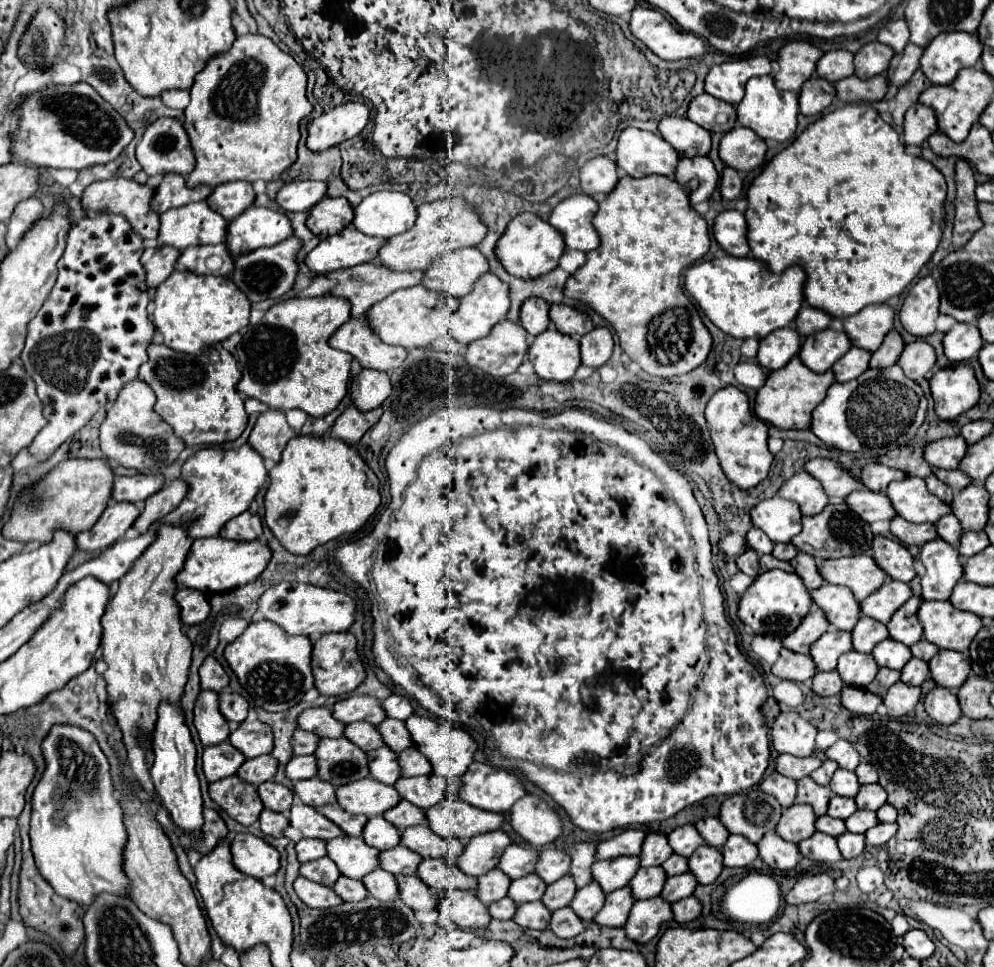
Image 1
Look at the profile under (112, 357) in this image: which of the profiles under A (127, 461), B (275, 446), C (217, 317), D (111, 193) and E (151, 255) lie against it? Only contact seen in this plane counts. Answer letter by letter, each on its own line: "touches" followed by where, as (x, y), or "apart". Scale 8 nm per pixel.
A: touches (120, 389)
B: apart
C: touches (151, 315)
D: touches (126, 220)
E: touches (144, 269)

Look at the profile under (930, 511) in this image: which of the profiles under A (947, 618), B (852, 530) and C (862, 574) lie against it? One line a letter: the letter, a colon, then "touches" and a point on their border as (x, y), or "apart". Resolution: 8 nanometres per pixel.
A: apart
B: apart
C: apart

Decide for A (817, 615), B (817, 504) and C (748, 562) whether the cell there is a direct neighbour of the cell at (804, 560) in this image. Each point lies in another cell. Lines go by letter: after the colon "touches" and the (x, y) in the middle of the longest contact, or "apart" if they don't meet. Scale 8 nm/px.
A: apart
B: apart
C: apart

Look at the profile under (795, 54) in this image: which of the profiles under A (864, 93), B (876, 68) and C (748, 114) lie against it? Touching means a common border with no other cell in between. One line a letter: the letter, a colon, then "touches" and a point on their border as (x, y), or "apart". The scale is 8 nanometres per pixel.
A: apart
B: apart
C: touches (782, 89)

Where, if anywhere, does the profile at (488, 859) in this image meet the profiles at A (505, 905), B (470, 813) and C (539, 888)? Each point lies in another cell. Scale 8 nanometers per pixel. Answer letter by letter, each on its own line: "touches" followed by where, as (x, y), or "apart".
A: apart
B: touches (482, 833)
C: apart

